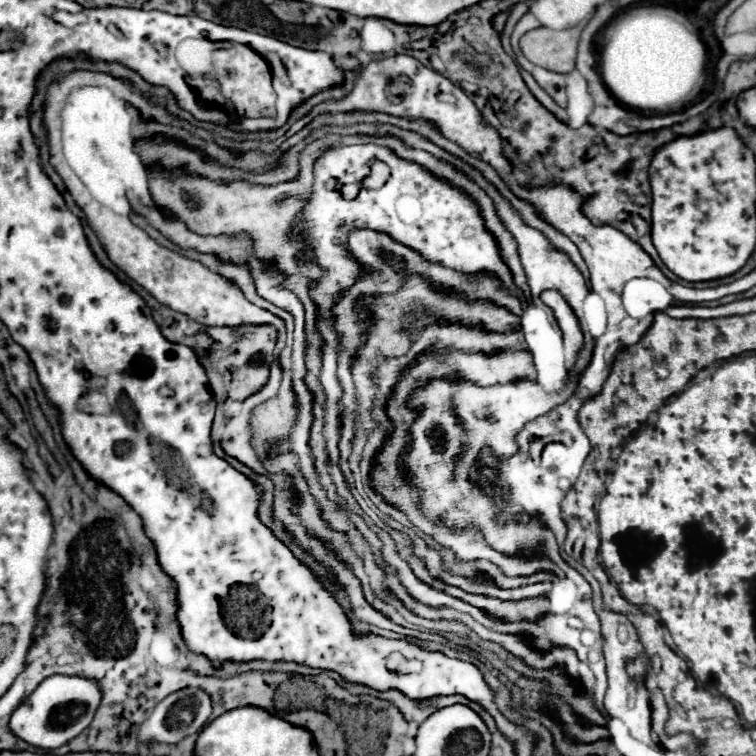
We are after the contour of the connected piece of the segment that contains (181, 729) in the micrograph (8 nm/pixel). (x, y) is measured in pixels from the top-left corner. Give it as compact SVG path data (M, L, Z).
M182 689L182 691L176 691L172 695L168 695L164 701L160 701L156 705L156 709L152 711L152 715L140 725L140 731L138 731L138 741L140 745L150 745L154 741L158 743L178 743L182 741L184 737L192 735L192 733L198 733L208 717L212 713L212 705L210 705L210 697L200 691L200 689Z

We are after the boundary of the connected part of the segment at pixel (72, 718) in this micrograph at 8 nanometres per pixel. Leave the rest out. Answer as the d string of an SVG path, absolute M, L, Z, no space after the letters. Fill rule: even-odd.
M52 675L44 679L22 705L18 705L18 709L10 717L8 727L18 739L38 749L58 749L90 725L100 699L102 693L94 679Z

